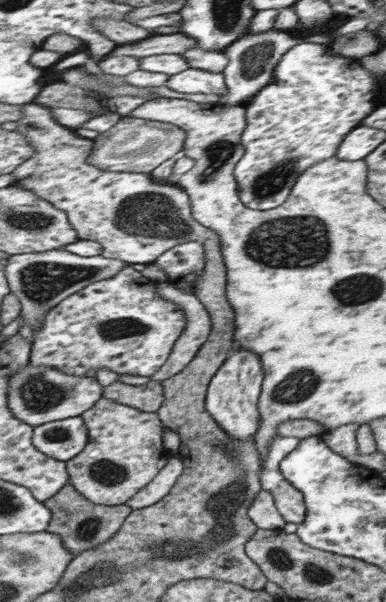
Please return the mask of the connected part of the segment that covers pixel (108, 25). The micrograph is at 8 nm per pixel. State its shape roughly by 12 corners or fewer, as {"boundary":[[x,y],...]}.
{"boundary":[[92,18],[92,25],[114,45],[138,42],[150,30],[124,20]]}

